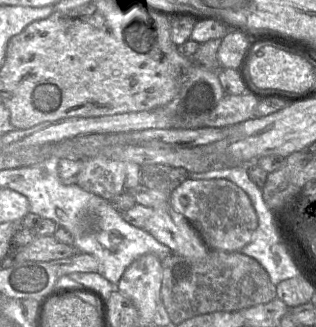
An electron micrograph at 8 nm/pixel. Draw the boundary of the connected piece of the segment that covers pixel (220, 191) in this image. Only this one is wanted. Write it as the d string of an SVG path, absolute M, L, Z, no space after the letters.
M224 179L181 182L171 193L169 204L199 232L209 250L239 252L252 239L258 218L249 196Z

